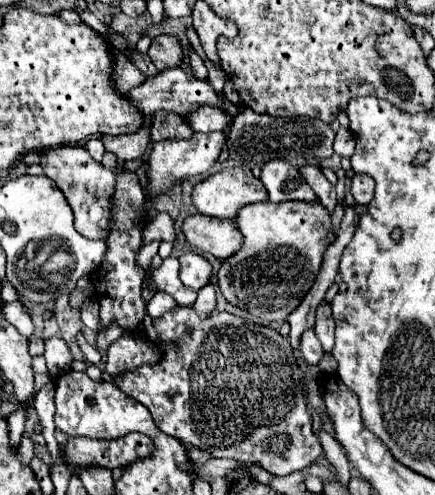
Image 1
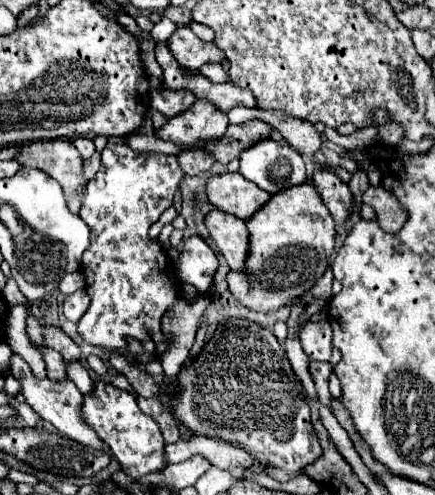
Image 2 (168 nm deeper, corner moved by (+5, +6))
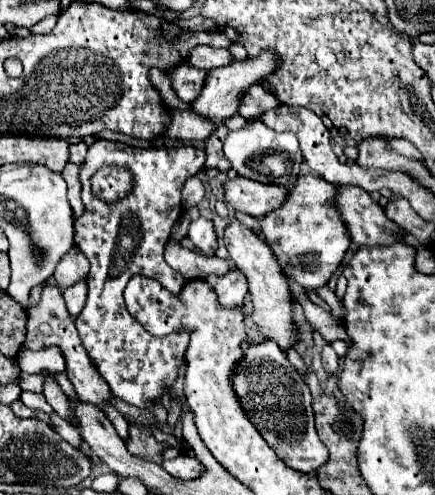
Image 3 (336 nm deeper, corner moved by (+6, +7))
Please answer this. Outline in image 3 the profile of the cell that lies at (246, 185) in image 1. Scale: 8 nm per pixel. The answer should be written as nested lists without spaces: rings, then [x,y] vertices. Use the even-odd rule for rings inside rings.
[[[235,177],[225,183],[227,203],[243,213],[263,219],[267,213],[279,209],[289,195],[289,187],[259,183],[247,177]]]

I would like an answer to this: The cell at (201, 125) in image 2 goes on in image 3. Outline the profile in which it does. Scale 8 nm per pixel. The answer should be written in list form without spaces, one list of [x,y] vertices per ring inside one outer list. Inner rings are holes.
[[[259,53],[257,57],[247,57],[243,61],[229,63],[221,69],[211,69],[209,77],[207,77],[207,83],[201,91],[201,97],[193,103],[193,111],[209,117],[217,125],[223,123],[223,119],[237,113],[237,105],[241,103],[241,97],[245,95],[245,89],[249,89],[249,85],[255,85],[257,81],[261,81],[261,77],[269,77],[269,71],[277,69],[275,59],[277,57],[273,57],[273,53]]]

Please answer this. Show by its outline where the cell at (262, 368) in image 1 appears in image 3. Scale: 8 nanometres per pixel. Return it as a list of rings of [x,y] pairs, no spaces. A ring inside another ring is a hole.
[[[263,341],[259,345],[247,343],[245,349],[245,359],[233,377],[233,385],[243,403],[243,409],[287,467],[303,473],[317,471],[329,461],[329,451],[315,429],[307,383],[273,341]]]

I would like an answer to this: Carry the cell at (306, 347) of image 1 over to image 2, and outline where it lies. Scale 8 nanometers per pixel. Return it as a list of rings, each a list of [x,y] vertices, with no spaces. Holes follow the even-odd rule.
[[[328,320],[306,322],[300,330],[300,342],[310,360],[328,362],[332,354],[332,328]]]

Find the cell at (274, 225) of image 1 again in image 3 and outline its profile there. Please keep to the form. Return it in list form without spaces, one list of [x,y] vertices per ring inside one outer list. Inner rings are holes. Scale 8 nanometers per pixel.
[[[301,175],[293,185],[287,201],[261,221],[261,235],[275,253],[287,277],[293,277],[305,289],[319,289],[329,283],[331,275],[343,263],[351,237],[337,213],[337,187],[317,175]]]

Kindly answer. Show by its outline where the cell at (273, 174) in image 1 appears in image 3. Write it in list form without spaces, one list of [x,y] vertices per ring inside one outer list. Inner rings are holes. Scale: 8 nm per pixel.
[[[249,119],[245,127],[237,131],[229,131],[223,151],[231,161],[231,167],[241,177],[249,177],[261,183],[275,183],[275,185],[289,185],[291,181],[295,181],[303,161],[297,137],[293,137],[293,133],[277,133],[269,129],[261,119],[253,119],[253,121]]]

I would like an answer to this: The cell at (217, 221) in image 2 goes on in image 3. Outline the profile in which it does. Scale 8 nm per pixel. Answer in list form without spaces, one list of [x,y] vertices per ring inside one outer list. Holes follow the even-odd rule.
[[[233,221],[225,229],[225,245],[229,249],[229,255],[235,267],[243,271],[249,281],[249,293],[253,301],[251,319],[261,331],[263,339],[275,341],[283,351],[291,349],[299,341],[299,331],[295,329],[295,323],[293,323],[293,303],[291,303],[291,291],[287,285],[287,277],[281,273],[281,265],[277,265],[273,251],[257,233],[253,233],[239,221]]]

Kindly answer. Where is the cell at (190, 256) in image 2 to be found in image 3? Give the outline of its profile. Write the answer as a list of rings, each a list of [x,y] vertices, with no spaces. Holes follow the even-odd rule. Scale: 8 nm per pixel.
[[[199,217],[189,223],[189,239],[205,255],[213,255],[217,251],[217,235],[213,229],[213,221],[205,217]]]

